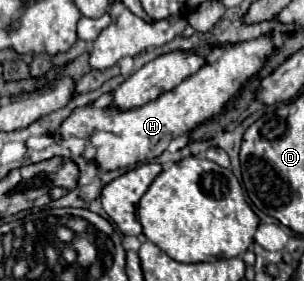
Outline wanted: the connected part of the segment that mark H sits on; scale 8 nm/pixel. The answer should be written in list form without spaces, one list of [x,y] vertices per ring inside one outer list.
[[[262,36],[256,40],[230,46],[222,52],[220,60],[212,64],[204,64],[198,72],[188,76],[174,90],[160,94],[156,100],[136,110],[118,112],[114,108],[90,108],[90,106],[76,108],[62,122],[54,138],[66,140],[70,136],[86,136],[96,150],[92,162],[106,172],[118,168],[130,168],[140,162],[150,162],[168,148],[172,138],[186,134],[204,120],[212,118],[214,114],[220,114],[227,102],[239,94],[246,80],[262,68],[264,60],[270,54],[272,54],[270,36]]]

